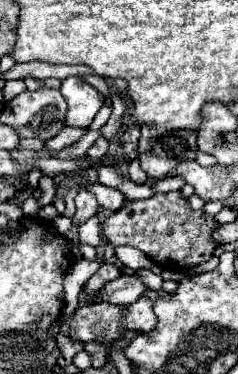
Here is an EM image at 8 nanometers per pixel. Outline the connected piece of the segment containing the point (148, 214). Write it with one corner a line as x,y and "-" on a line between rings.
156,193
148,199
126,201
104,221
104,235
112,245
130,245
148,255
164,271
186,271
208,261
218,247
212,233
218,229
214,217
194,211
176,193

